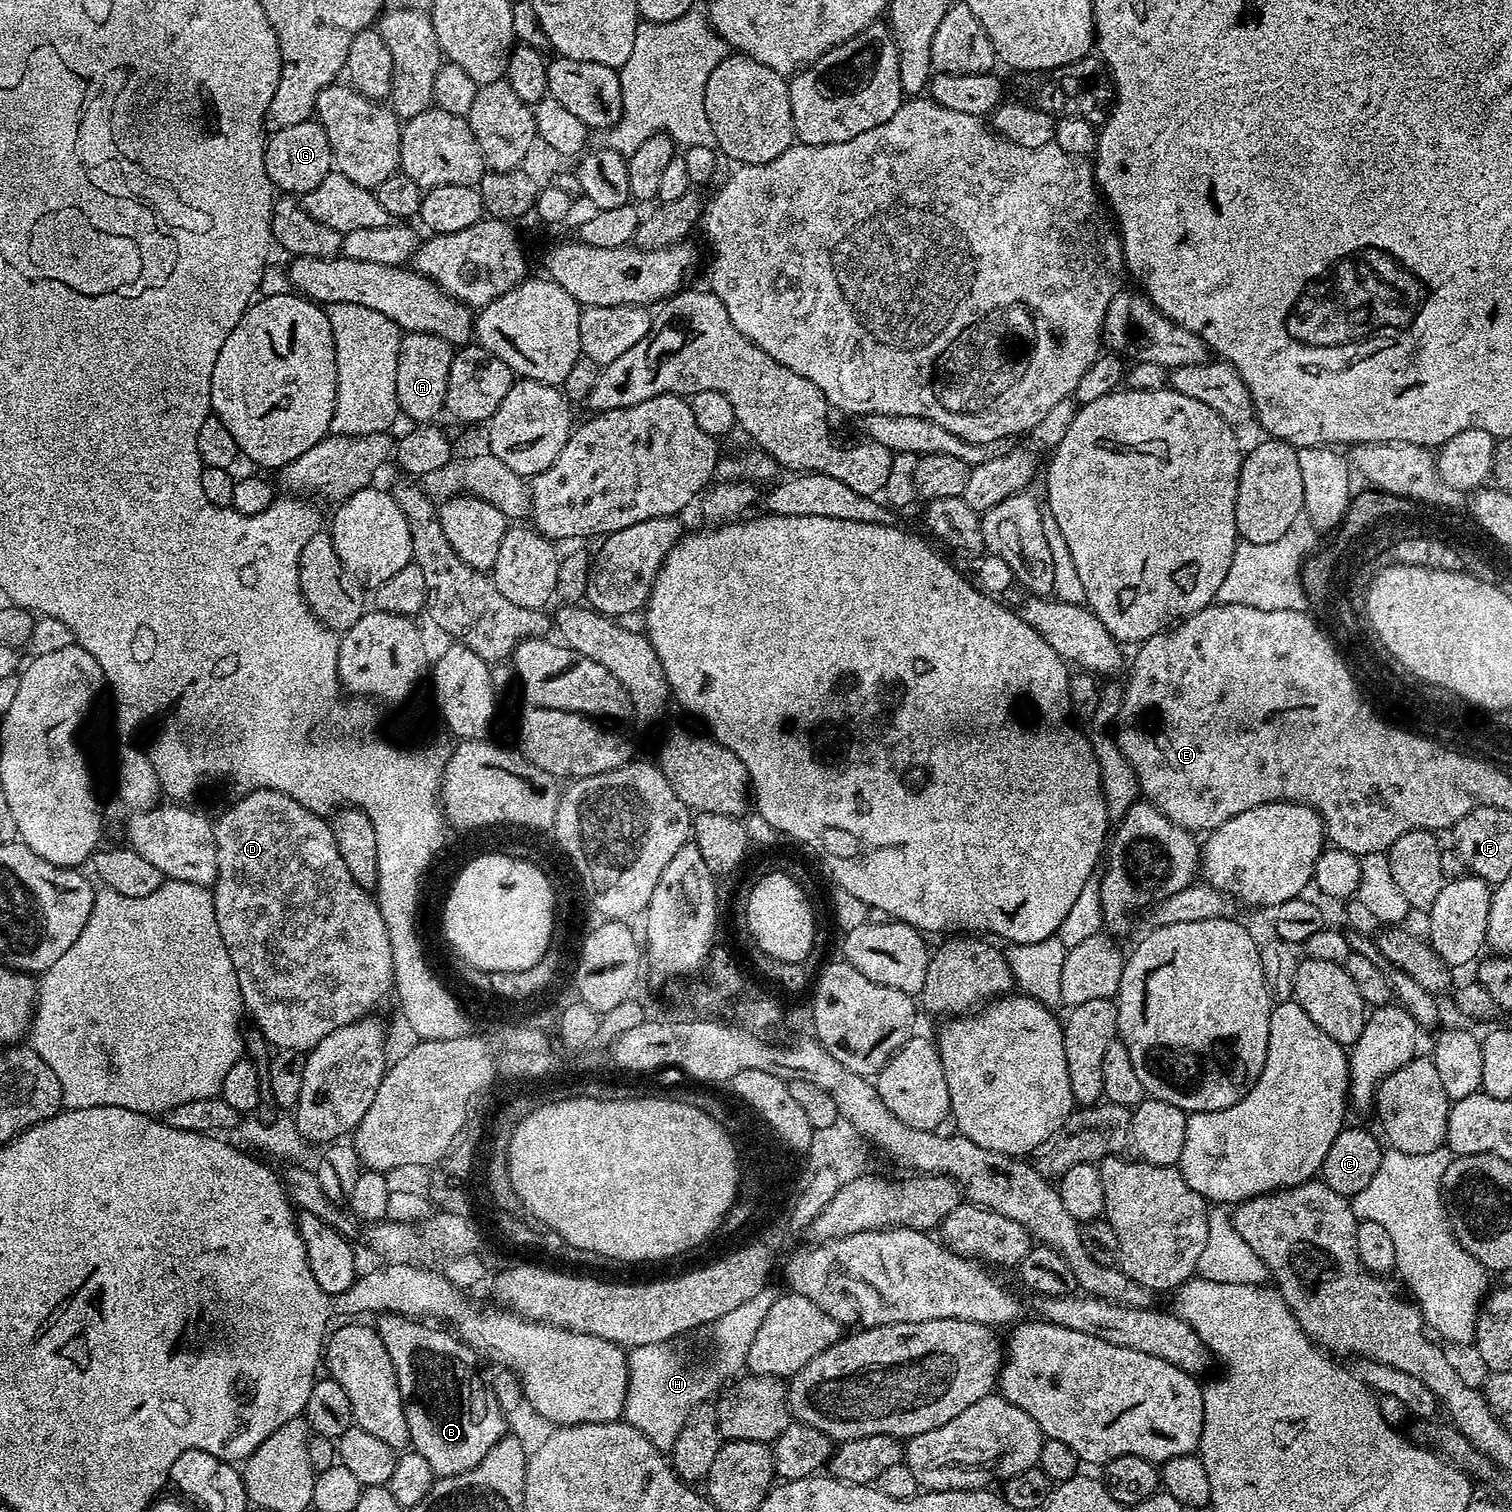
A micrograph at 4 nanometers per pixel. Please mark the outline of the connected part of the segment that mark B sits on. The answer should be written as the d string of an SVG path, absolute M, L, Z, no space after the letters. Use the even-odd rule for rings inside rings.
M391 1314L381 1315L379 1320L380 1337L396 1367L411 1447L430 1462L437 1477L462 1474L478 1466L506 1435L506 1413L476 1373L477 1353L450 1333L427 1328L427 1323Z

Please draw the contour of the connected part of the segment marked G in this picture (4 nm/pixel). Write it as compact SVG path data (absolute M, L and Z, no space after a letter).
M313 118L298 122L298 126L286 126L286 130L271 133L264 145L264 165L277 193L303 198L310 190L314 190L314 186L318 186L334 168L330 142L320 121Z

